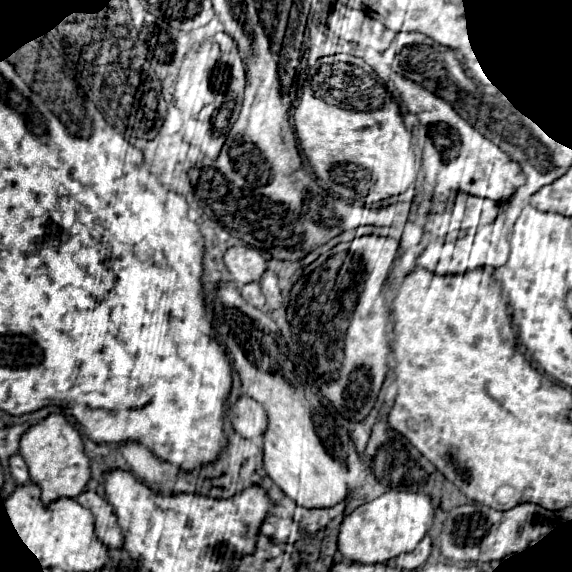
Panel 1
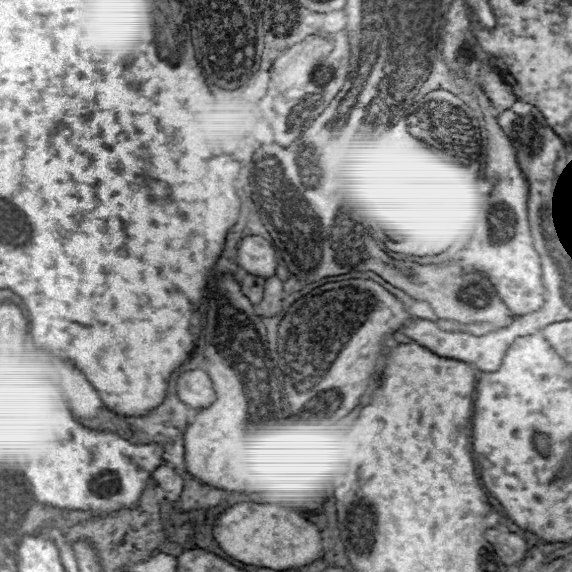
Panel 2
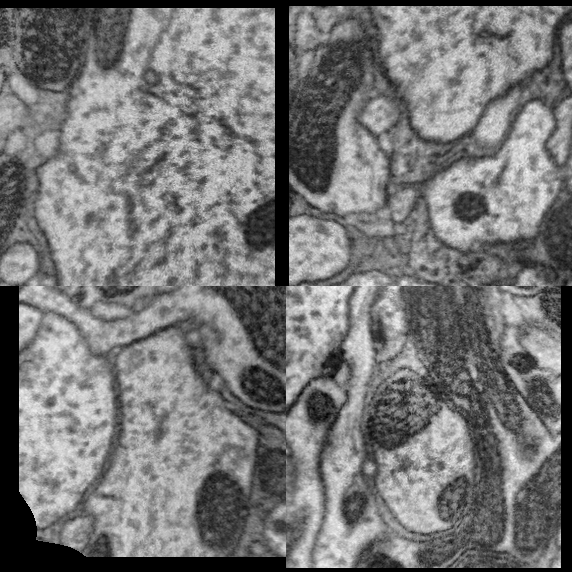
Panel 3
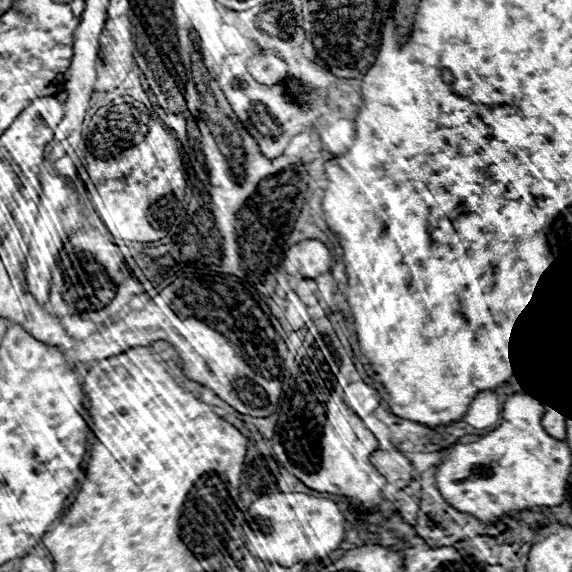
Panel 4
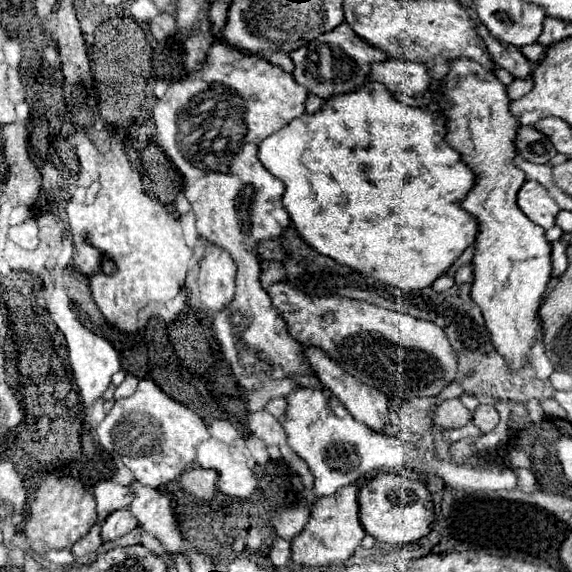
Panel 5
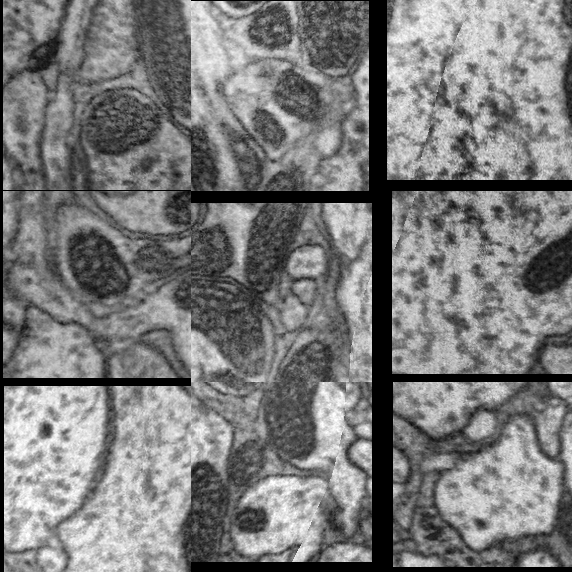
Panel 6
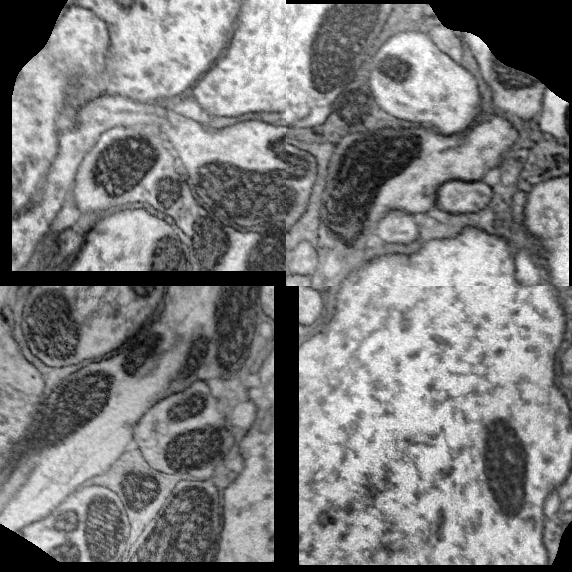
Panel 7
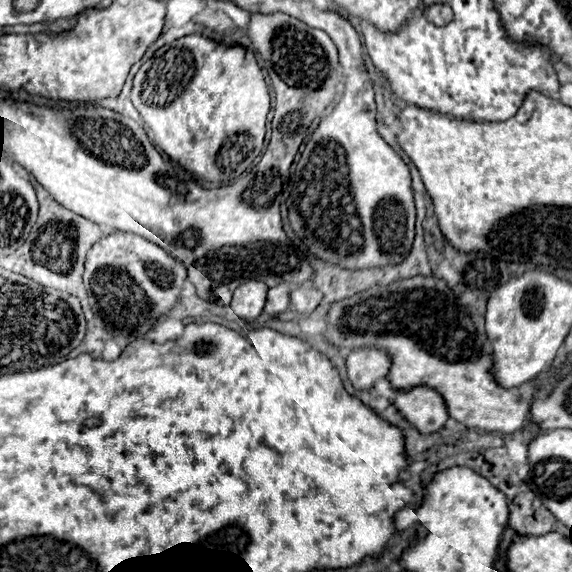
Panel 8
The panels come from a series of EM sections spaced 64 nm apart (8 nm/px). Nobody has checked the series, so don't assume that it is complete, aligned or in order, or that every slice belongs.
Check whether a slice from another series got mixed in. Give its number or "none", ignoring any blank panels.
5

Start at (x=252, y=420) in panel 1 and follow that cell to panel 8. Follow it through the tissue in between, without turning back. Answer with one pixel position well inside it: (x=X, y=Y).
(x=363, y=366)

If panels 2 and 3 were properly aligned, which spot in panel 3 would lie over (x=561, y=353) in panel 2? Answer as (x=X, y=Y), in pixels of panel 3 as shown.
(x=29, y=342)

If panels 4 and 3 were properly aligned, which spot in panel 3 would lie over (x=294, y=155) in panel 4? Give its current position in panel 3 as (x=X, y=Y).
(x=11, y=162)

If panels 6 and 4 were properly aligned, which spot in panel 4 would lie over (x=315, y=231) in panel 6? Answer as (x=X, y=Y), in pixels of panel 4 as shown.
(x=315, y=230)

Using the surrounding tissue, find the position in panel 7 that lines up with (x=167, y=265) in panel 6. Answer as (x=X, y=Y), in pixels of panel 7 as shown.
(x=183, y=190)

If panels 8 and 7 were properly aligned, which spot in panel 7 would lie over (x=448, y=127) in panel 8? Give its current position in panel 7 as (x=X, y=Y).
(x=230, y=58)

